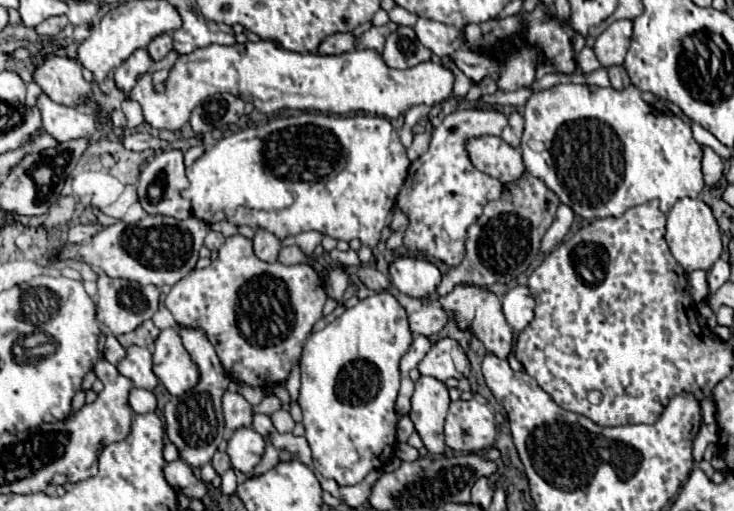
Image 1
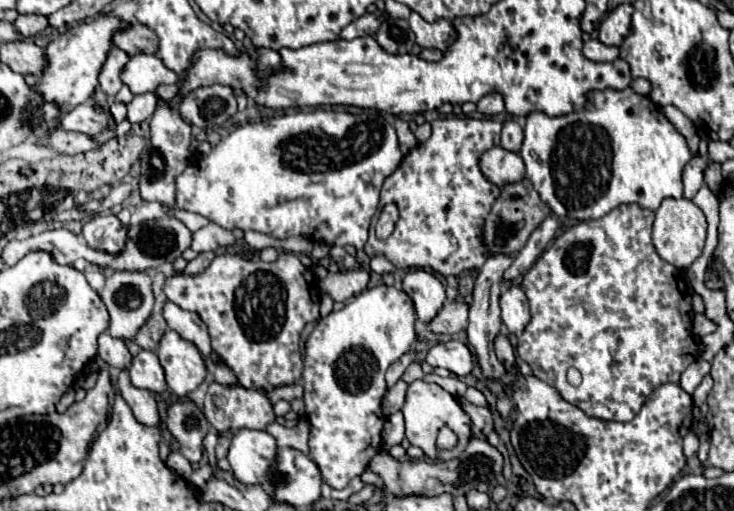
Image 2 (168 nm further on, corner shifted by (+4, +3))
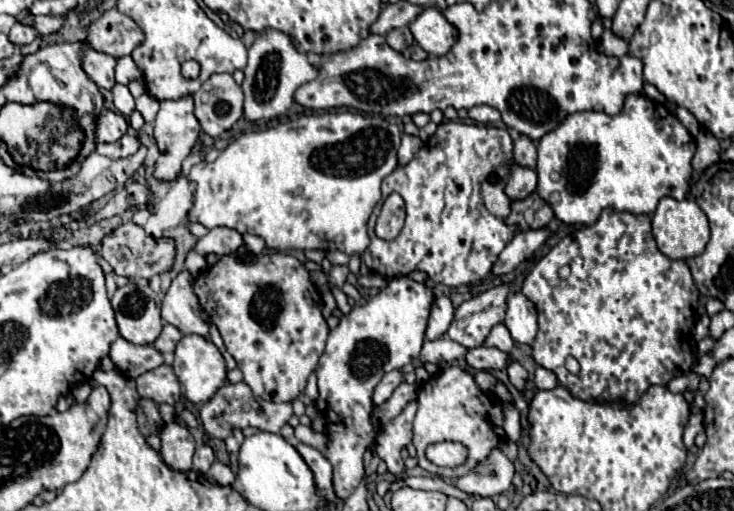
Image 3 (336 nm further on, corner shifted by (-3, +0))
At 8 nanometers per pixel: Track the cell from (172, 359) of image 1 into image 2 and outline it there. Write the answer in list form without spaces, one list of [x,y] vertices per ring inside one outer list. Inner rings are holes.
[[[171,329],[165,331],[165,335],[161,337],[157,357],[165,371],[167,387],[179,397],[185,397],[187,393],[195,391],[207,375],[203,357],[197,347],[181,339]]]

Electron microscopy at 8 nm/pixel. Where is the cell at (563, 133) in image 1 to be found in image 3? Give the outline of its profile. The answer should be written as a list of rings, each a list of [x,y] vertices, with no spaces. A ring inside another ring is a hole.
[[[632,94],[626,98],[626,104],[624,104],[624,110],[616,116],[608,116],[604,112],[596,112],[596,110],[588,110],[588,112],[578,112],[578,114],[572,114],[568,116],[568,120],[564,120],[556,130],[548,132],[544,138],[540,138],[538,142],[538,194],[552,206],[556,218],[560,222],[566,222],[566,224],[594,224],[600,216],[600,212],[604,208],[612,208],[612,210],[618,210],[618,212],[632,212],[632,214],[652,214],[656,210],[656,204],[660,202],[660,198],[664,196],[670,196],[674,200],[684,200],[686,194],[688,194],[688,188],[690,188],[690,182],[692,182],[692,156],[696,152],[696,144],[694,144],[694,138],[690,136],[690,132],[682,126],[682,122],[664,106],[660,104],[660,110],[658,110],[658,104],[640,96],[640,94]],[[552,172],[560,172],[560,180],[554,182],[550,178]]]

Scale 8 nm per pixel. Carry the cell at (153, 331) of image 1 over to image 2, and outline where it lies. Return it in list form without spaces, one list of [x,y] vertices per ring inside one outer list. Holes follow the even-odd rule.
[[[151,313],[149,319],[143,323],[143,327],[137,331],[137,335],[133,337],[133,341],[141,347],[141,349],[149,349],[149,351],[155,351],[157,345],[159,345],[159,339],[161,335],[165,333],[167,329],[167,323],[163,319],[161,313]]]

